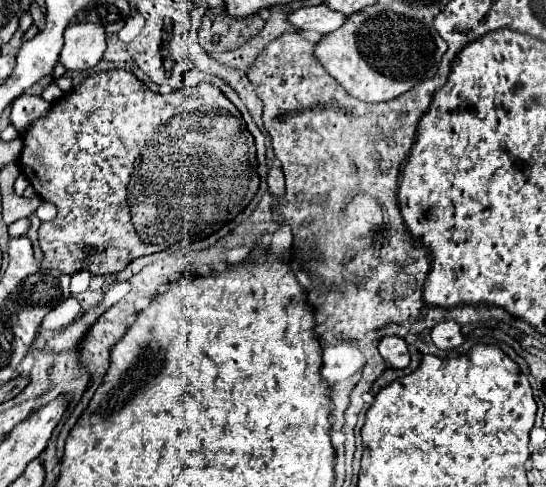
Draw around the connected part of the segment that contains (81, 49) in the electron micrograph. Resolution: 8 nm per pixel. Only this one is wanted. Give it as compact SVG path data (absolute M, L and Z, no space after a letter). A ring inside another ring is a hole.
M73 23L65 29L65 45L59 63L67 71L85 71L95 67L105 53L105 31L95 23Z

